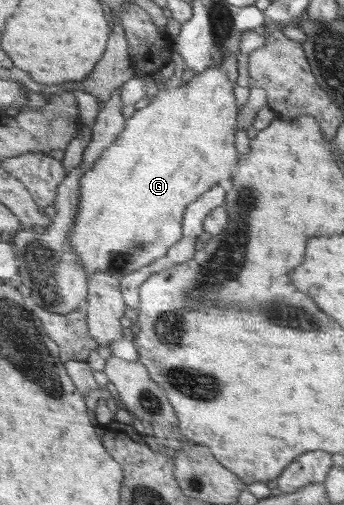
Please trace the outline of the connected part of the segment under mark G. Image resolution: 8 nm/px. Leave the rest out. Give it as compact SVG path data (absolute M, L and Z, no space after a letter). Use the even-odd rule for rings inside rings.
M213 66L183 82L181 87L159 91L146 107L137 109L126 120L126 127L119 136L100 154L93 168L81 177L78 216L68 241L89 278L103 272L121 280L139 268L163 259L182 239L186 208L209 188L229 180L238 164L235 146L237 102L231 84L225 69Z

